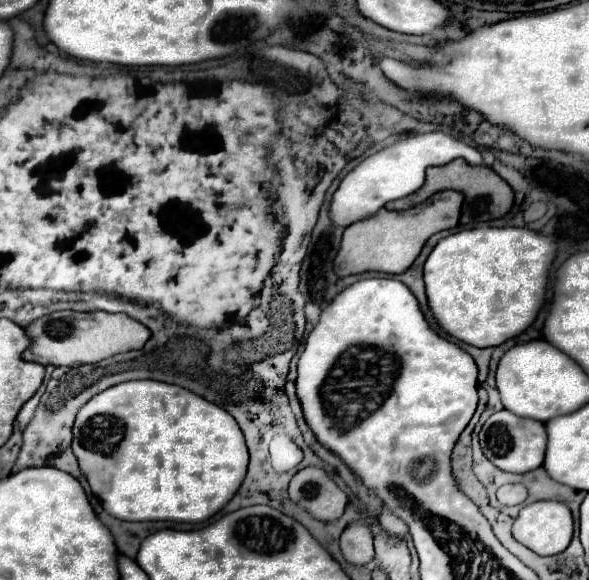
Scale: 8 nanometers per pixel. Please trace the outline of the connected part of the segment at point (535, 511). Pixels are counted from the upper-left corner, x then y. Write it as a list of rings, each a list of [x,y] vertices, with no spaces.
[[[533,502],[521,508],[513,538],[539,556],[555,556],[563,552],[573,534],[571,510],[563,502]]]

